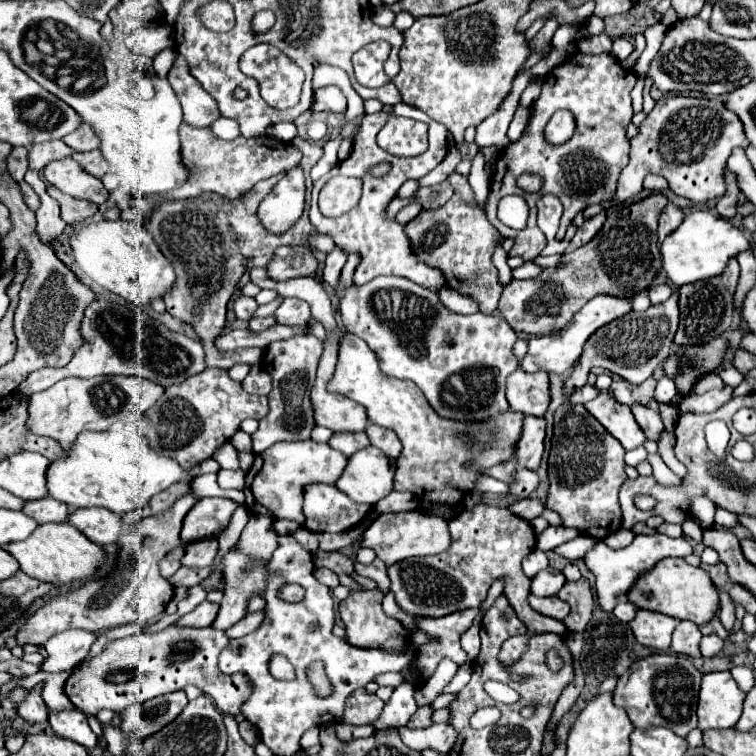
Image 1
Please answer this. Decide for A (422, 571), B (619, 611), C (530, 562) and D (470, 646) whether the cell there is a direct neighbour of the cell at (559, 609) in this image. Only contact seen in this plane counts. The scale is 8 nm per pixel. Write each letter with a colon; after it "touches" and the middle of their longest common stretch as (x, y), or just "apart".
A: touches (540, 612)
B: apart
C: apart
D: apart

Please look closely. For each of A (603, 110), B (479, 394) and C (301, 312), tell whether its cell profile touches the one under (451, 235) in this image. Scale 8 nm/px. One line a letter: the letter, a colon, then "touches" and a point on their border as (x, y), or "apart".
A: touches (492, 224)
B: touches (487, 313)
C: apart

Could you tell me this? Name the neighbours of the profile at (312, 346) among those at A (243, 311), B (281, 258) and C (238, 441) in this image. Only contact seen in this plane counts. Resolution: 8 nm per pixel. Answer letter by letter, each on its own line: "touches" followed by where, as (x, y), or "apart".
A: apart
B: apart
C: touches (252, 443)

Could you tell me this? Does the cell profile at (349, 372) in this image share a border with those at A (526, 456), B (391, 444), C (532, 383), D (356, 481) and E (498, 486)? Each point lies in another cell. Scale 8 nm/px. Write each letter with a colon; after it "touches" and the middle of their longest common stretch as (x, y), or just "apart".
A: touches (519, 437)
B: touches (393, 432)
C: touches (517, 411)
D: touches (394, 474)
E: touches (476, 481)

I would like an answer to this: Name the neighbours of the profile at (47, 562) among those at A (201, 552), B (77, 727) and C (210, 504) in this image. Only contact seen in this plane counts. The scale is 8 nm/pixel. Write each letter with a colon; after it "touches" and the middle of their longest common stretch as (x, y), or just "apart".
A: apart
B: apart
C: apart

